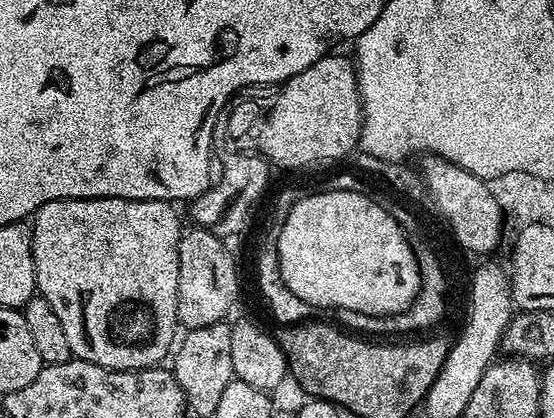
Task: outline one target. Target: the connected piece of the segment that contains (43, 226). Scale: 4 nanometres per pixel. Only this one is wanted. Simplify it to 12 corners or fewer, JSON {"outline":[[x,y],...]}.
{"outline":[[163,199],[31,216],[36,290],[75,358],[158,367],[178,339]]}

